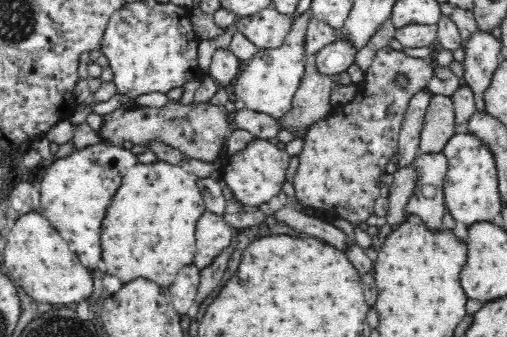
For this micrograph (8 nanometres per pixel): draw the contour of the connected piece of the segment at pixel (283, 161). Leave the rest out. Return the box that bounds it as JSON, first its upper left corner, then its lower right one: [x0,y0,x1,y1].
[219,138,291,209]

